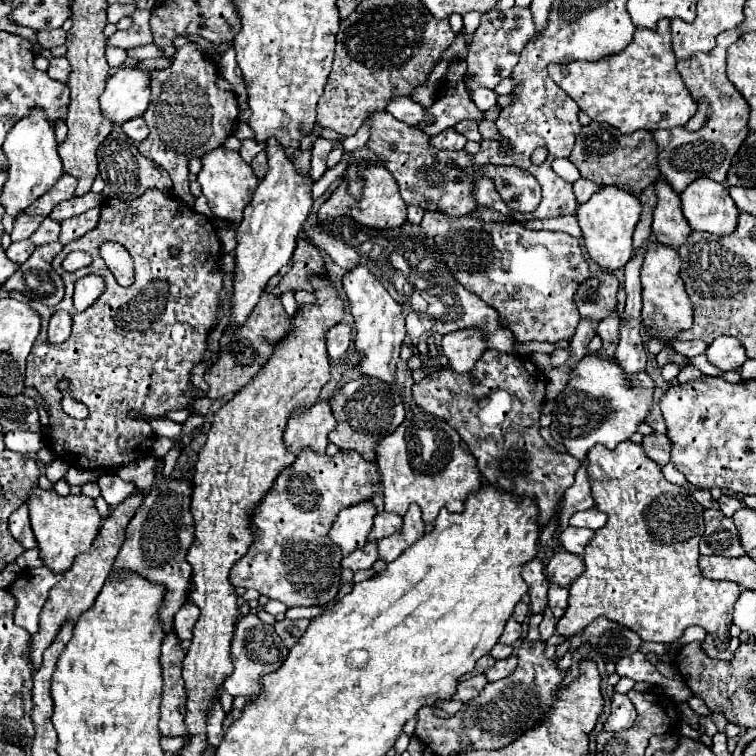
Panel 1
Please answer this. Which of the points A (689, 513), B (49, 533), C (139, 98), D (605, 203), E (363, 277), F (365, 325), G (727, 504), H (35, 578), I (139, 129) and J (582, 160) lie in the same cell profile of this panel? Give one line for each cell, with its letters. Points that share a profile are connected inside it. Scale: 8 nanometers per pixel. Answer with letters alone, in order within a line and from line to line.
A
B
C
D
E F
G
H
I
J

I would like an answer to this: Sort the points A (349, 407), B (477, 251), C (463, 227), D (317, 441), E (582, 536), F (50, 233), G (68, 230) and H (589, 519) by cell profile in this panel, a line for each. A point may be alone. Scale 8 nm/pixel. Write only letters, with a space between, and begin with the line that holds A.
A
B C
D
E
F
G
H

